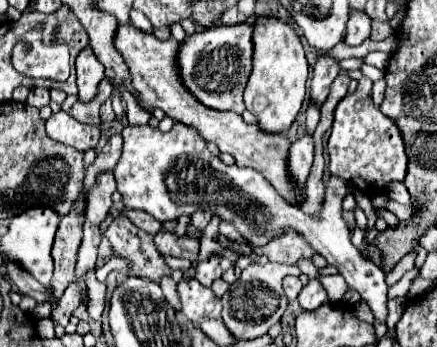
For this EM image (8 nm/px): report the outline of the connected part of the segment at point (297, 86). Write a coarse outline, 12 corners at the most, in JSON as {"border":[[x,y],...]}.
{"border":[[276,16],[254,22],[246,108],[286,132],[308,80],[300,36]]}

